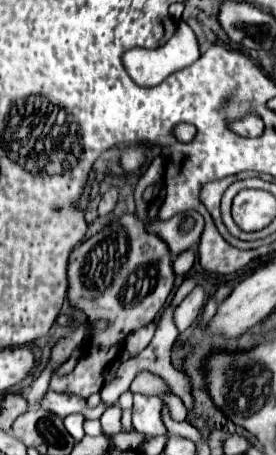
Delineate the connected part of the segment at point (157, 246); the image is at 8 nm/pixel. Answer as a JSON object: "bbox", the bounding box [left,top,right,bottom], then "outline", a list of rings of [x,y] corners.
{"bbox":[50,213,174,399],"outline":[[[124,213],[112,219],[102,231],[82,241],[68,259],[68,297],[76,311],[84,311],[90,321],[110,321],[108,331],[90,339],[90,351],[78,361],[76,369],[58,379],[52,377],[50,387],[58,393],[72,393],[82,399],[98,393],[104,385],[102,369],[110,365],[110,349],[122,351],[130,331],[150,323],[164,309],[174,287],[172,251],[156,235],[150,233],[138,213]]]}

